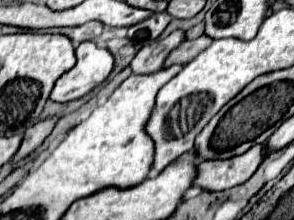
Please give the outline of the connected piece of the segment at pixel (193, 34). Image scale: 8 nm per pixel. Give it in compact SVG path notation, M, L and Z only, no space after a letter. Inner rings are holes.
M204 22L196 24L194 28L190 28L188 32L184 30L174 30L168 38L164 40L154 40L150 44L146 44L132 60L130 68L134 74L152 74L164 68L164 62L168 58L168 54L180 46L184 42L184 38L198 38L200 34L204 34Z

